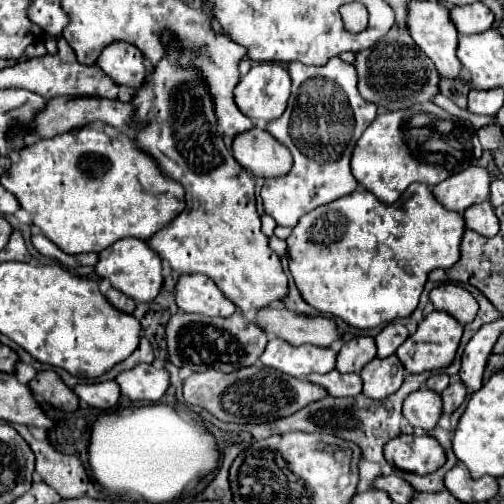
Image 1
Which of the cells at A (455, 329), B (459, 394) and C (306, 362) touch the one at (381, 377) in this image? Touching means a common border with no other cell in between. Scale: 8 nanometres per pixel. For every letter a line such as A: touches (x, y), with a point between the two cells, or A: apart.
A: touches (401, 362)
B: apart
C: apart

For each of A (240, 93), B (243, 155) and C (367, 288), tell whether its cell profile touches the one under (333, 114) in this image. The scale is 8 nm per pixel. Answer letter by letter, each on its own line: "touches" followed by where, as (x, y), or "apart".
A: touches (288, 97)
B: touches (285, 147)
C: touches (324, 205)

